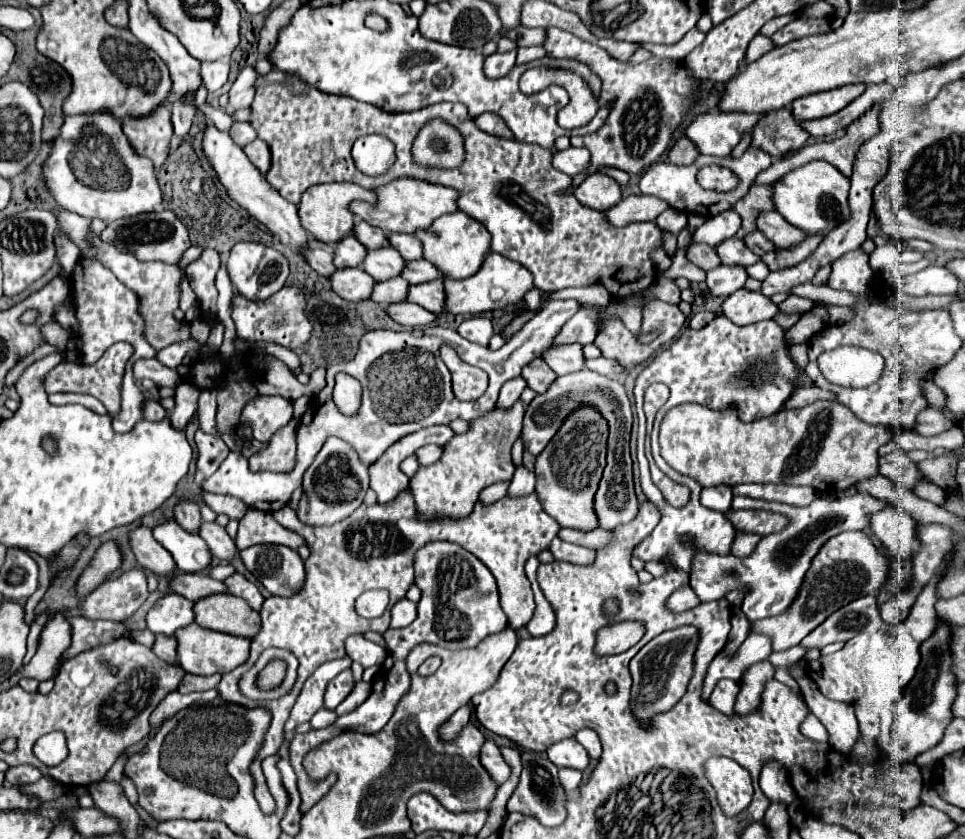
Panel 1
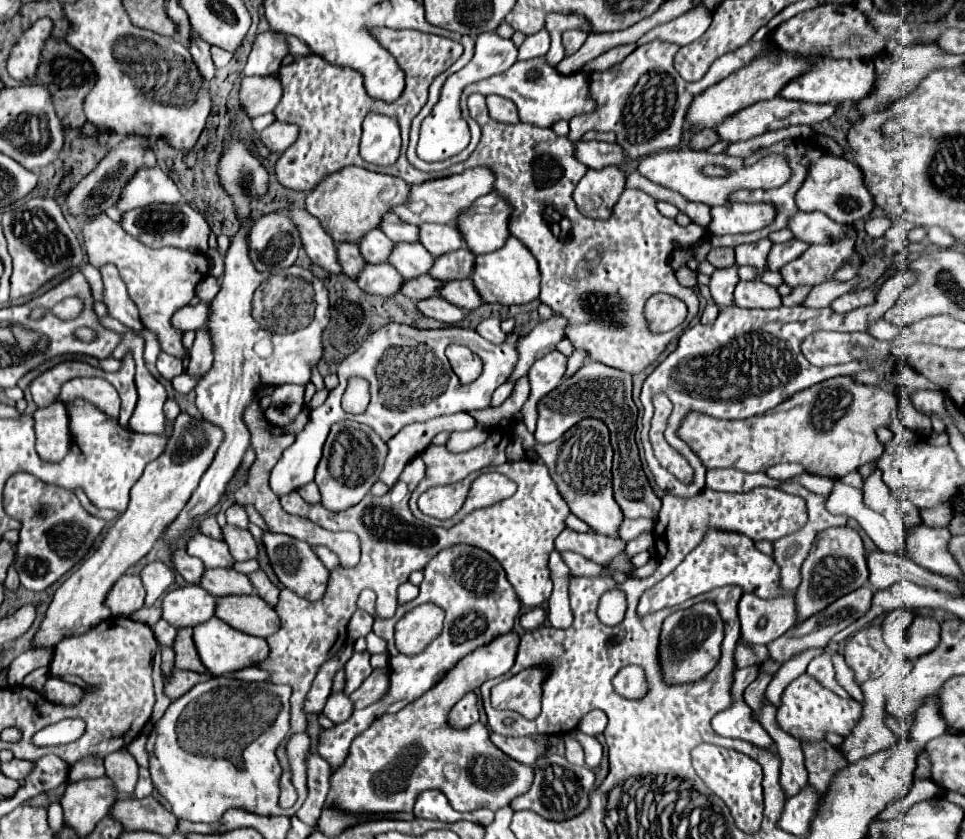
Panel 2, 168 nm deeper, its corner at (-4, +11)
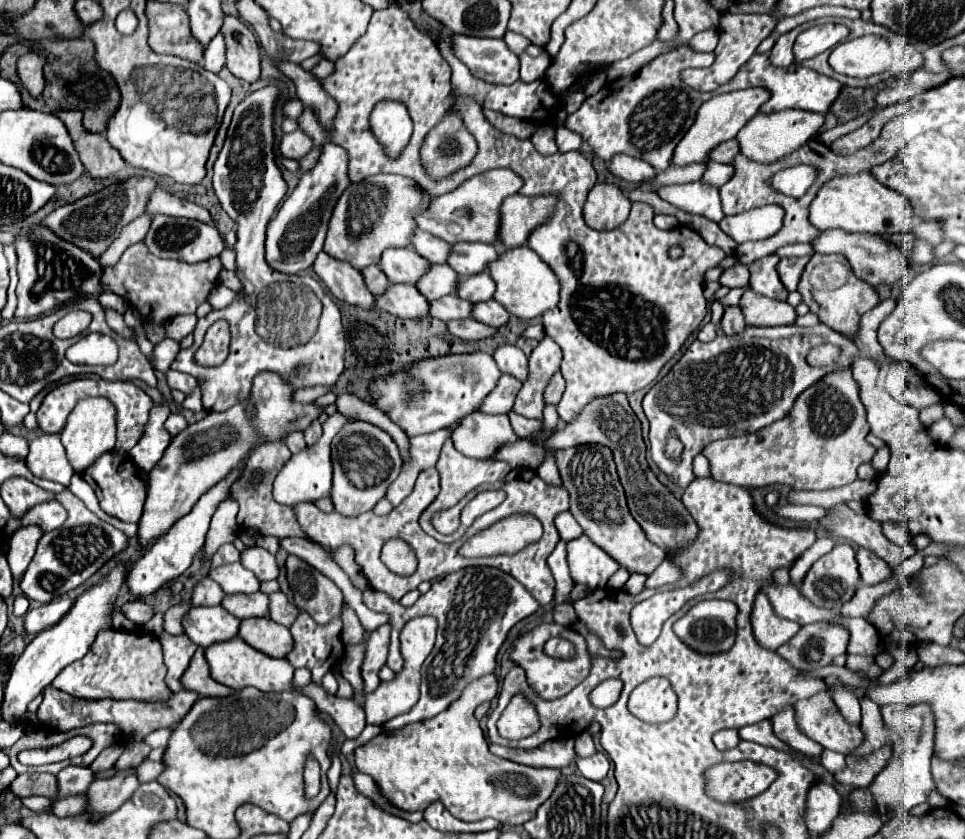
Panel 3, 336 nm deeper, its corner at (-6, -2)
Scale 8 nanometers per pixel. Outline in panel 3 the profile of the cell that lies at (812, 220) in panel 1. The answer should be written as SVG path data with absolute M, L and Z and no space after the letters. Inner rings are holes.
M869 172L855 176L839 176L827 182L815 196L809 212L809 220L819 230L845 230L845 232L871 232L871 234L897 234L909 232L915 216L909 200L877 182Z

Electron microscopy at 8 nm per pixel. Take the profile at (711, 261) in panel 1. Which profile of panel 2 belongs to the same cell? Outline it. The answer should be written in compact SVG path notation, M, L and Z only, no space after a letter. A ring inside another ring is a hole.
M715 247L715 249L709 251L707 261L709 261L713 267L717 267L717 269L731 267L731 265L735 265L735 261L733 261L733 249L731 249L731 247Z

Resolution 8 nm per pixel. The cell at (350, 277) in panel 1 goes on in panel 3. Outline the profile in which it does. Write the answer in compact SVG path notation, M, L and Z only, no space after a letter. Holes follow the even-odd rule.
M391 284L387 294L377 298L377 304L381 310L405 320L429 316L429 300L415 286Z

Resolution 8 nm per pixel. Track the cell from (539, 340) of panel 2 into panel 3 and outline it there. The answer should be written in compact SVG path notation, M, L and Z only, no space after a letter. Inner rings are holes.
M503 374L495 386L495 390L491 390L491 394L487 394L479 406L479 412L483 414L507 414L513 408L513 402L521 390L521 382L515 382L515 378Z

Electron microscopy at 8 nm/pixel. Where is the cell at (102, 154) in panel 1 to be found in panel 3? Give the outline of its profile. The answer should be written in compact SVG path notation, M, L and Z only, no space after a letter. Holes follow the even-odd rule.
M155 188L155 192L151 194L147 212L149 214L161 212L161 214L175 216L175 218L193 218L193 220L199 220L199 222L205 222L205 224L213 222L209 210L205 210L205 208L201 208L201 206L189 202L189 200L171 196L169 192L163 192L161 188Z

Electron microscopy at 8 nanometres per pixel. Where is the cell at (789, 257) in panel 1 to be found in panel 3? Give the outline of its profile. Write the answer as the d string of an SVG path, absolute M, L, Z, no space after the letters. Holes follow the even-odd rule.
M801 256L801 258L781 258L779 260L777 272L779 272L779 278L781 278L781 282L785 284L785 288L789 292L791 290L797 290L799 278L801 278L803 268L805 268L807 262L809 262L809 256Z

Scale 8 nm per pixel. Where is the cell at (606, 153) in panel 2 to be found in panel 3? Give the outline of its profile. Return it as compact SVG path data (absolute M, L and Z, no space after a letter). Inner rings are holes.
M617 154L615 158L611 158L607 162L607 166L615 176L619 176L627 182L633 182L633 184L641 184L641 182L647 182L657 176L657 170L649 162L631 158L631 156L623 156L623 154Z

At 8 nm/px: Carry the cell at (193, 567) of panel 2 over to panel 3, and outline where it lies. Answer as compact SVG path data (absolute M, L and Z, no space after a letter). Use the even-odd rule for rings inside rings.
M203 578L201 582L195 584L191 602L193 602L193 606L219 606L223 598L225 598L223 588L215 580Z

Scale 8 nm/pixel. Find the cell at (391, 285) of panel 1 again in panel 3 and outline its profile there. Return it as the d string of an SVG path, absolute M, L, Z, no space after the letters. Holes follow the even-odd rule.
M451 294L447 298L441 298L439 302L431 302L431 316L439 318L443 322L471 318L471 310L473 310L473 302L461 300L455 294Z

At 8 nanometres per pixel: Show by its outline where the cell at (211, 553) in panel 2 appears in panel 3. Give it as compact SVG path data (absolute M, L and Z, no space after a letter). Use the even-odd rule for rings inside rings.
M239 562L209 570L207 576L219 582L225 594L253 594L253 592L259 592L259 584L261 584L257 576L251 570L243 568Z

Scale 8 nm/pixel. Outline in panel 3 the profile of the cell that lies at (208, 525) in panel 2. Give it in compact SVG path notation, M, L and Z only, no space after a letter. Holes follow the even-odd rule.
M223 544L211 558L211 568L217 568L217 566L223 566L223 564L233 564L233 562L239 562L239 552L235 550L233 544Z

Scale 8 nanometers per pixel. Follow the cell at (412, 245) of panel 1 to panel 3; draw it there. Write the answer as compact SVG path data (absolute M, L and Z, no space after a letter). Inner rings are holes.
M461 242L461 244L453 244L453 246L455 246L455 250L451 252L449 266L463 278L485 272L489 262L499 258L493 244Z

